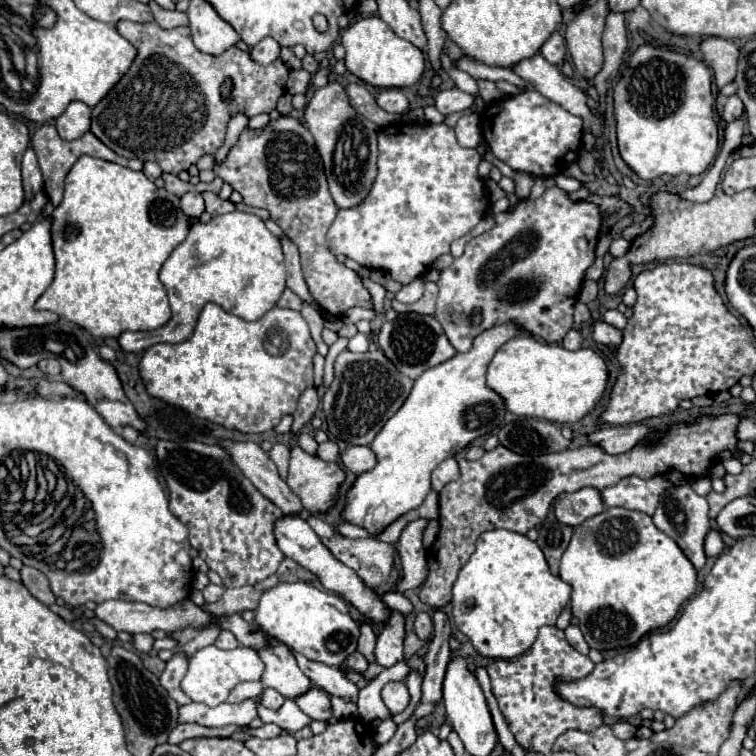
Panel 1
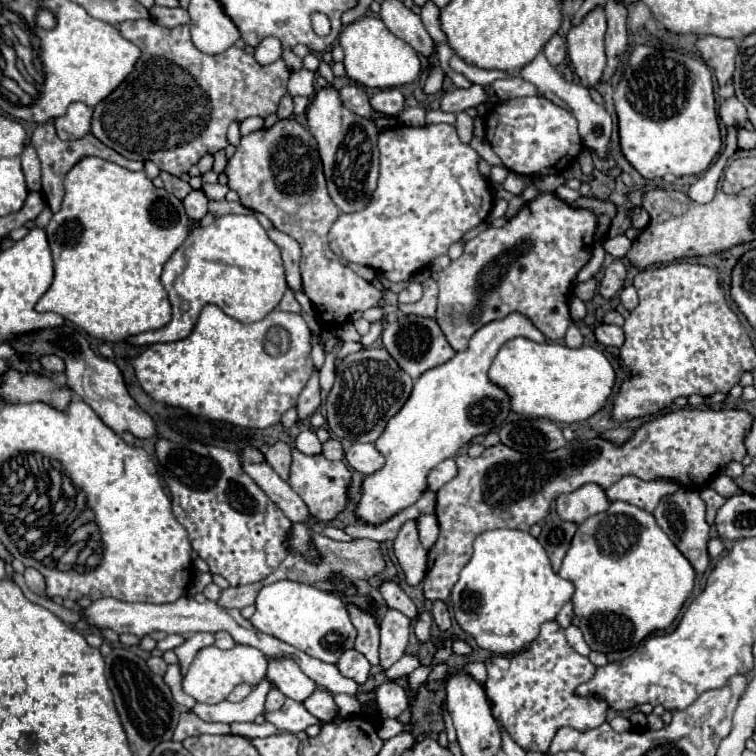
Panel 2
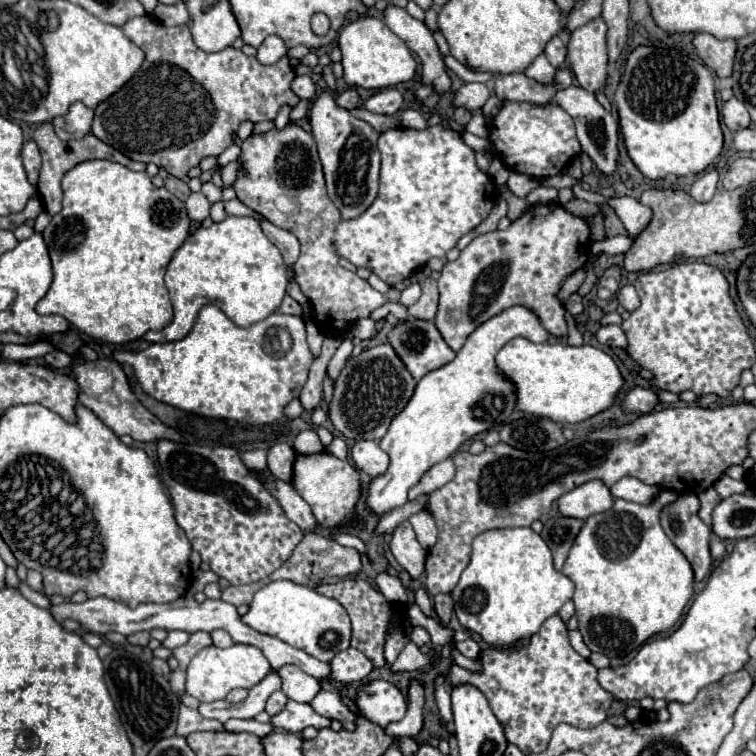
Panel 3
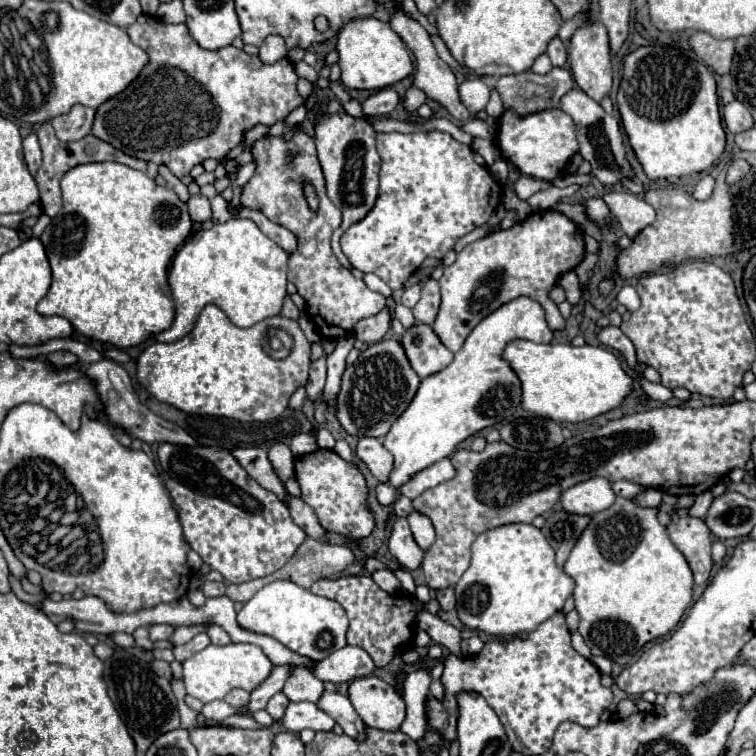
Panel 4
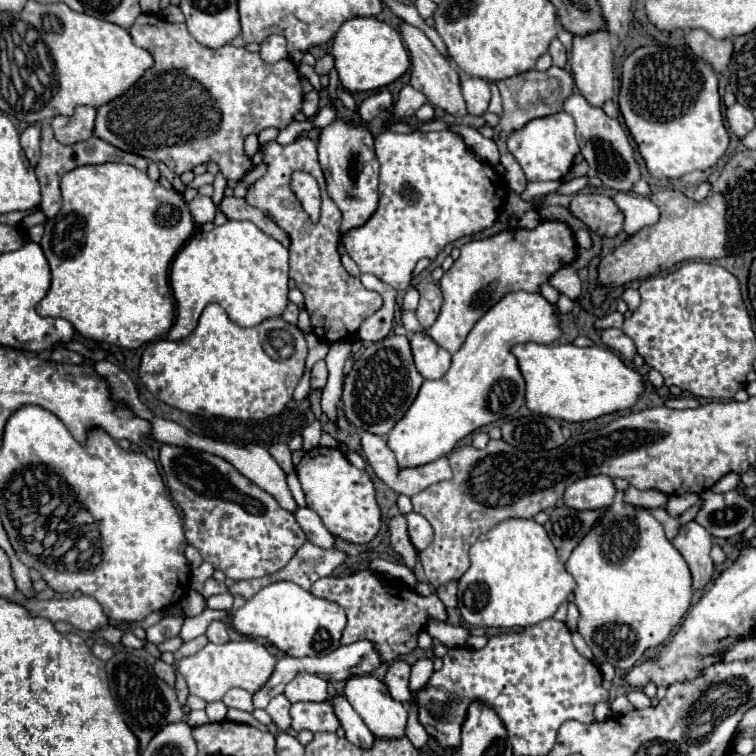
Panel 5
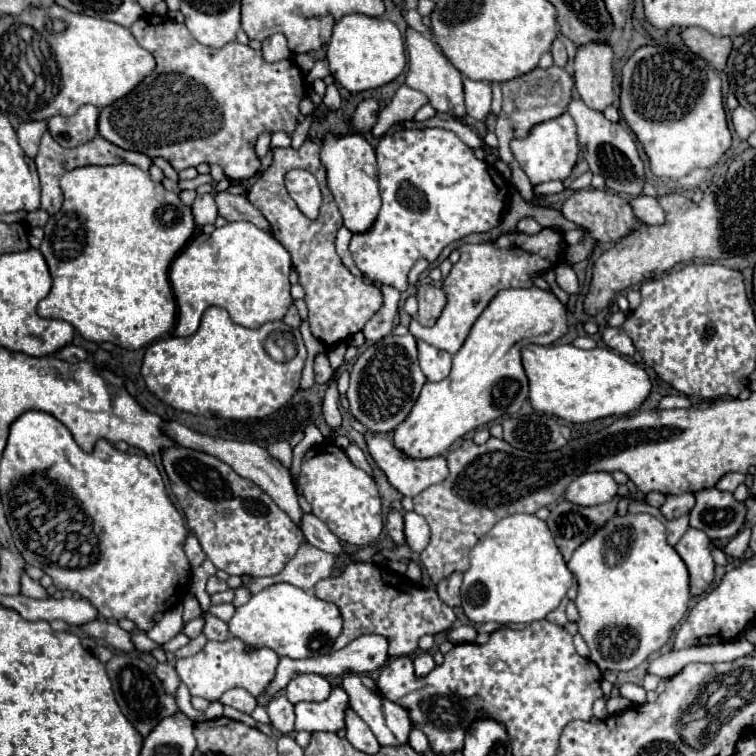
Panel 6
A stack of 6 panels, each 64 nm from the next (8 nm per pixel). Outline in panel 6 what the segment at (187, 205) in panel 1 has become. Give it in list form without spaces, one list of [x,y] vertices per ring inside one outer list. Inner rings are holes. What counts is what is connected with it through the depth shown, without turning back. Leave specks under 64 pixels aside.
[[[212,194],[196,196],[196,200],[194,200],[194,204],[192,204],[192,214],[194,214],[194,220],[196,220],[198,226],[214,224],[214,220],[216,220],[216,216],[218,216],[218,208],[216,208],[214,196],[212,196]]]

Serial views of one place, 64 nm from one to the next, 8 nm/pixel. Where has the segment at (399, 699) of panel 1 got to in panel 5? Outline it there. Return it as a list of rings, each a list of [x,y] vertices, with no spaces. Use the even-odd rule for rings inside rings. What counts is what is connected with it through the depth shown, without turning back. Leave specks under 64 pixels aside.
[[[354,676],[346,682],[344,696],[378,738],[402,738],[408,710],[396,702],[388,686],[374,676]]]

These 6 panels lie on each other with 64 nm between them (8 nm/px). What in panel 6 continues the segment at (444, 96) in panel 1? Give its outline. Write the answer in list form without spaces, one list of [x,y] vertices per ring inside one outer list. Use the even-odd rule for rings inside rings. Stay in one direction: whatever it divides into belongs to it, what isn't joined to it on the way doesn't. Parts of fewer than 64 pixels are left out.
[[[464,80],[464,96],[466,96],[466,110],[468,116],[474,120],[484,120],[490,114],[490,84],[488,82],[474,82],[474,80]]]

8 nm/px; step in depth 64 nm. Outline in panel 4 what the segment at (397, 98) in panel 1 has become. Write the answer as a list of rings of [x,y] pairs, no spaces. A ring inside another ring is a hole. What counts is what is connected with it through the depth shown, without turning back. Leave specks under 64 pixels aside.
[[[384,88],[384,90],[378,90],[376,94],[372,94],[362,104],[362,108],[368,116],[384,116],[384,114],[390,114],[398,104],[400,104],[400,96],[396,94],[396,90]]]

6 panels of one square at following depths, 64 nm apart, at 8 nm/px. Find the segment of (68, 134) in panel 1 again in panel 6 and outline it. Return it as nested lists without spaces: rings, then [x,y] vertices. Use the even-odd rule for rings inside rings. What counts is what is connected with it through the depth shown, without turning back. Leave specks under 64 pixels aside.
[[[80,106],[74,116],[54,116],[48,120],[52,138],[64,148],[76,148],[98,136],[98,108]]]

